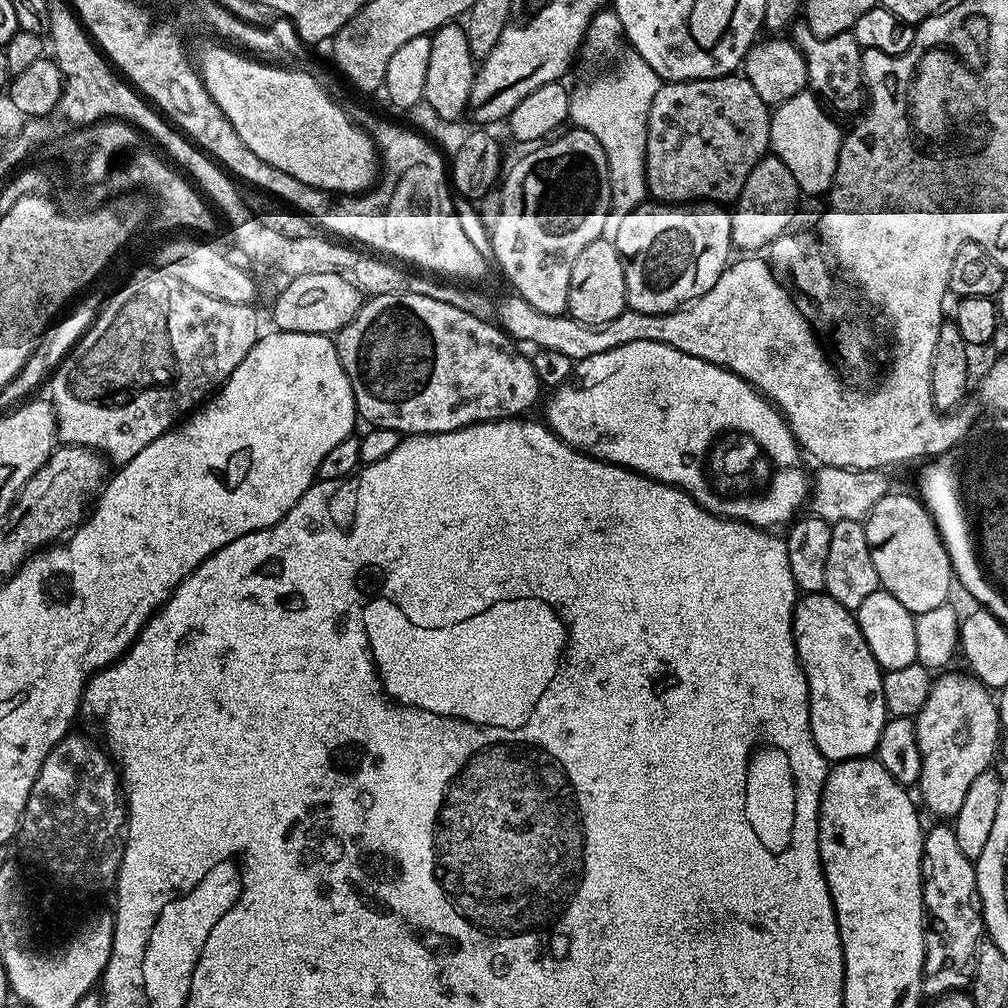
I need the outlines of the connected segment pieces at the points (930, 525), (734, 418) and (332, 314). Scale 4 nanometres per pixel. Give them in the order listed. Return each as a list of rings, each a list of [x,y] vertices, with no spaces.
[[[915,495],[884,496],[863,521],[863,526],[883,591],[898,598],[913,614],[949,603],[951,596],[948,595],[954,587],[951,560],[931,514]]]
[[[626,342],[626,346],[618,346],[614,350],[606,350],[602,354],[594,354],[594,358],[586,358],[575,365],[574,375],[568,383],[555,389],[548,400],[548,417],[546,423],[558,439],[564,441],[577,452],[586,456],[595,456],[598,460],[606,460],[617,464],[620,468],[630,468],[642,476],[648,476],[659,484],[668,484],[671,488],[680,488],[698,502],[708,512],[726,520],[741,520],[743,524],[753,524],[755,528],[776,530],[779,524],[788,526],[797,519],[800,507],[805,507],[810,496],[810,476],[804,473],[804,464],[800,461],[802,449],[797,444],[790,426],[784,416],[773,406],[758,389],[746,382],[738,374],[720,368],[716,364],[706,362],[702,358],[694,358],[694,354],[682,354],[682,350],[674,350],[674,346],[666,346],[662,342]]]
[[[302,274],[293,276],[272,304],[272,320],[282,332],[298,334],[335,334],[354,314],[358,314],[362,294],[344,276],[338,274]]]

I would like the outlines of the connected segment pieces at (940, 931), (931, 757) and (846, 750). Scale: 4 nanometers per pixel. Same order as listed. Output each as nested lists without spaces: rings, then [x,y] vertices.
[[[940,822],[924,837],[924,996],[939,998],[947,992],[963,992],[971,985],[976,951],[985,939],[984,910],[980,906],[976,865],[958,847],[955,827]]]
[[[945,671],[933,679],[930,698],[926,698],[926,706],[922,706],[920,713],[914,717],[918,754],[922,754],[919,799],[922,804],[924,799],[925,806],[934,815],[940,816],[936,818],[954,818],[958,810],[962,810],[962,802],[974,778],[993,767],[992,759],[997,759],[1002,739],[993,693],[975,676],[952,671]]]
[[[810,592],[801,595],[792,611],[792,637],[796,643],[796,656],[808,683],[808,709],[810,730],[818,750],[829,762],[853,760],[859,756],[871,757],[878,746],[884,723],[890,719],[886,702],[882,698],[884,672],[880,663],[870,654],[868,640],[862,638],[853,609],[834,602],[827,592]]]

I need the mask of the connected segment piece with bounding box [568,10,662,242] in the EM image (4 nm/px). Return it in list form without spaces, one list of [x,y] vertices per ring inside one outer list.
[[[601,10],[588,23],[587,47],[596,52],[608,52],[612,60],[620,60],[620,69],[609,76],[596,76],[589,84],[581,86],[577,92],[571,93],[568,101],[568,114],[575,127],[586,130],[598,138],[602,150],[606,154],[608,173],[610,174],[610,210],[606,214],[606,226],[602,226],[603,239],[615,242],[618,230],[622,227],[622,218],[645,203],[648,196],[646,182],[646,130],[650,102],[654,102],[654,94],[658,94],[662,83],[660,75],[635,52],[626,51],[626,41],[622,22],[618,22],[618,14],[614,10]]]

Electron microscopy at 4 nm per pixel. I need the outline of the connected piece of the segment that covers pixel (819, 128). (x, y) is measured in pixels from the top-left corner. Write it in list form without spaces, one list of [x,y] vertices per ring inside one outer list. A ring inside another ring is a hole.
[[[811,91],[799,92],[772,112],[770,126],[771,151],[782,162],[786,162],[786,166],[790,166],[790,174],[794,174],[801,193],[808,195],[809,192],[812,196],[819,192],[827,193],[831,189],[842,139],[842,131],[834,121],[828,120],[823,106]]]

